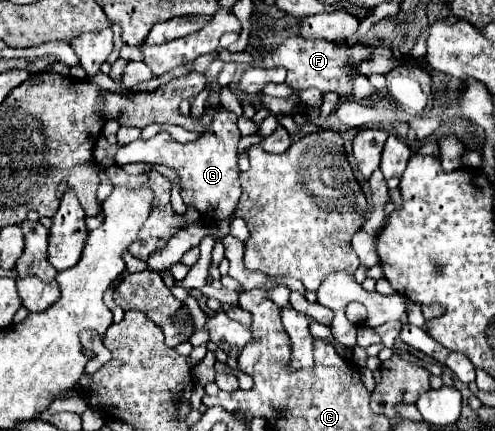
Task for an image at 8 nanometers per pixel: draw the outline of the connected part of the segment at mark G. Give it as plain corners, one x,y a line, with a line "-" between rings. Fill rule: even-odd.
221,107
219,111
213,113
211,129
197,141
179,143
169,133
159,133
153,139
137,139
121,147
115,155
115,163
123,167
135,161
149,161
149,163
155,161
177,169
183,201
187,205
195,205
205,219
225,219
235,211
241,197
239,165
237,165
237,143
241,135
235,121
237,115

